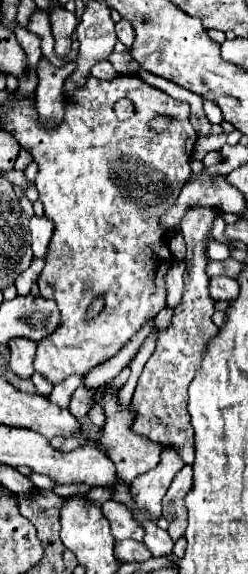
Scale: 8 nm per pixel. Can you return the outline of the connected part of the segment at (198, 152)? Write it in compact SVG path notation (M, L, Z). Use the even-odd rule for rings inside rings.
M212 134L205 137L199 137L194 145L193 158L202 161L204 156L210 151L219 151L226 144L228 134Z

